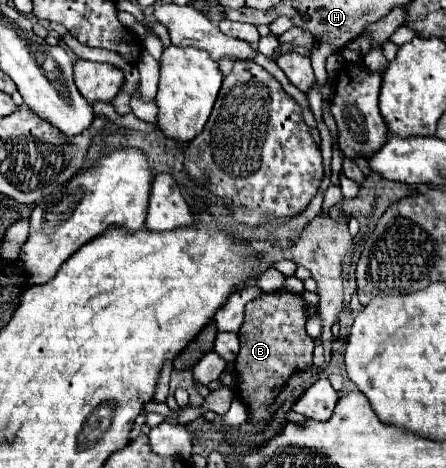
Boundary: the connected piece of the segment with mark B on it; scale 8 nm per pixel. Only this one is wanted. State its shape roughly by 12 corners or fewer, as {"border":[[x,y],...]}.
{"border":[[288,291],[246,307],[236,393],[256,419],[312,367],[306,305]]}

